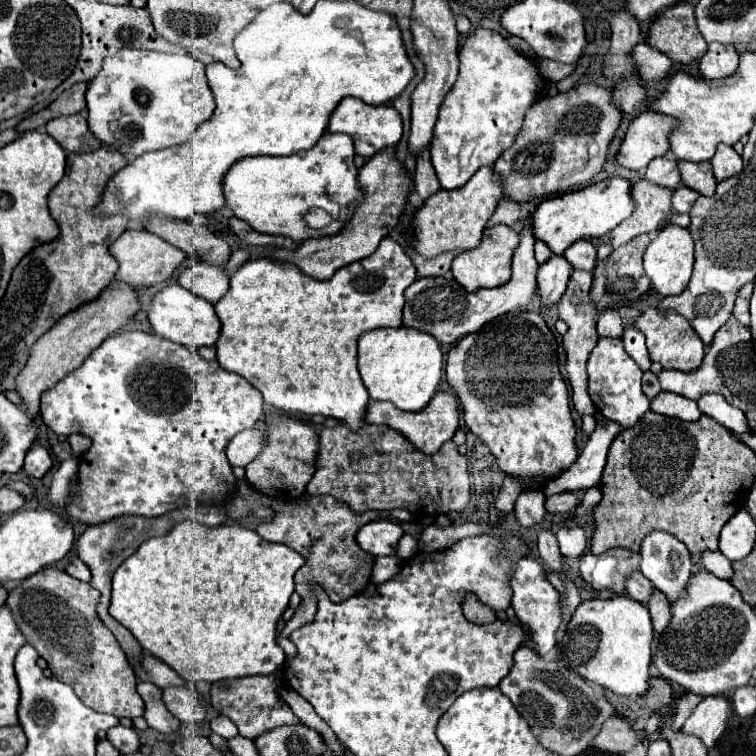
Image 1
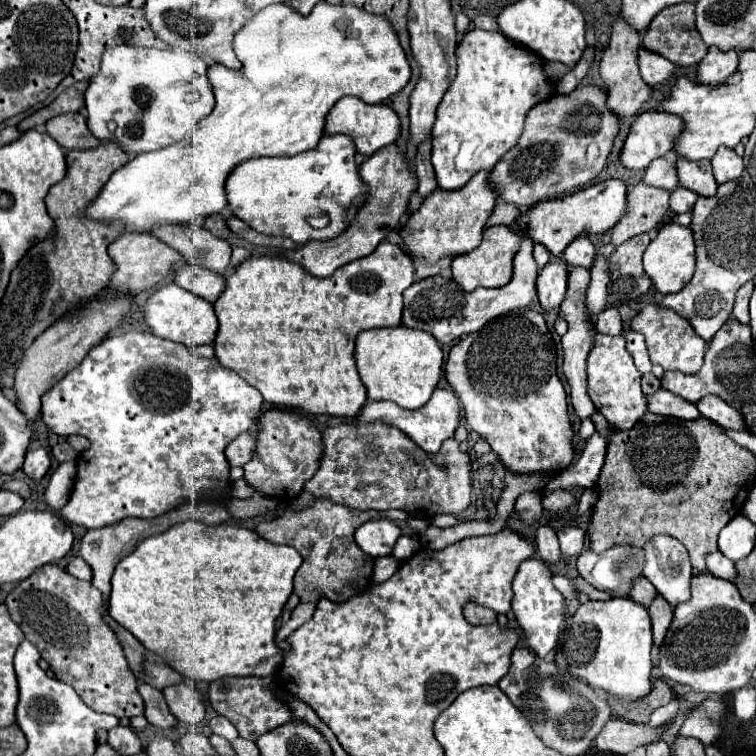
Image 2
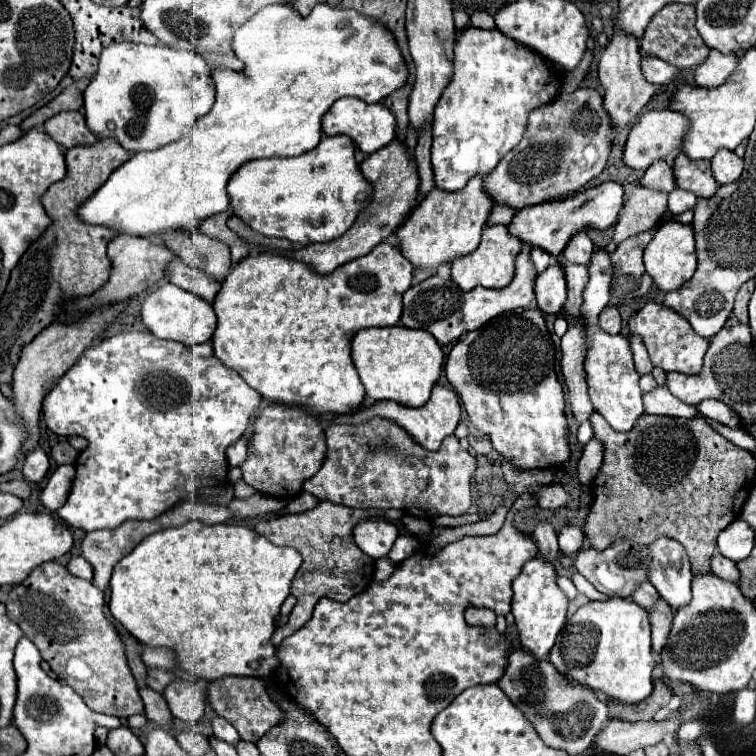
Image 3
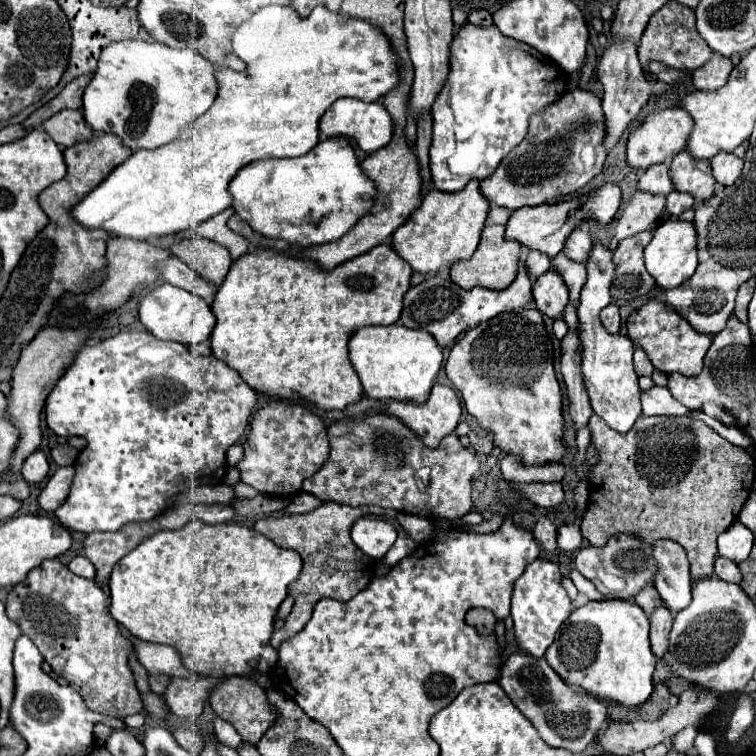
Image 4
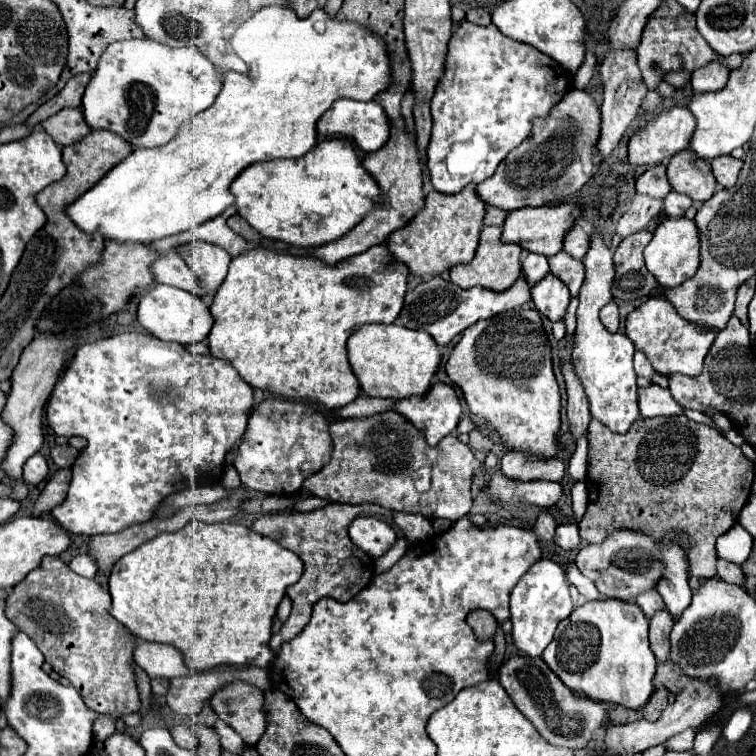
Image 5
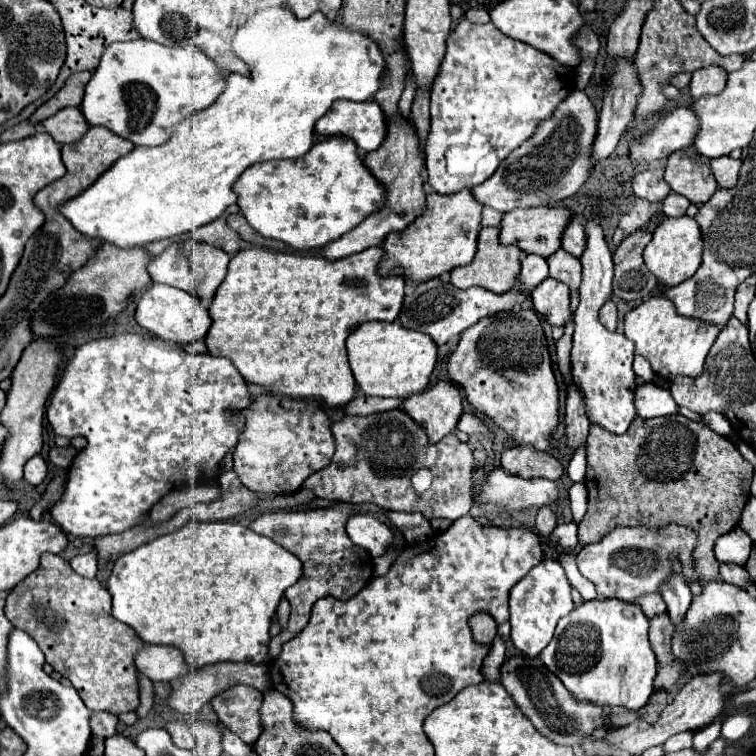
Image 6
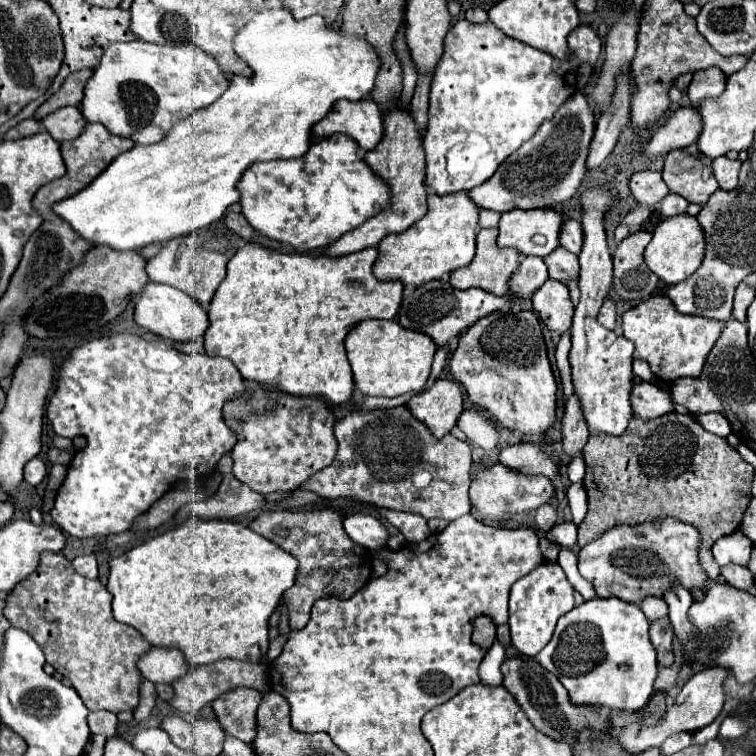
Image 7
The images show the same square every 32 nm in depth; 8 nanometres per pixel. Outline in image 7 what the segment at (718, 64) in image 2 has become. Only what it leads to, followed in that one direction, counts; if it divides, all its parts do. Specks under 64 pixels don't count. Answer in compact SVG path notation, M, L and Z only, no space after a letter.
M706 68L700 72L694 72L692 84L688 86L688 98L692 102L694 108L698 108L702 100L712 100L718 98L718 94L724 92L724 84L726 84L726 76L720 68Z

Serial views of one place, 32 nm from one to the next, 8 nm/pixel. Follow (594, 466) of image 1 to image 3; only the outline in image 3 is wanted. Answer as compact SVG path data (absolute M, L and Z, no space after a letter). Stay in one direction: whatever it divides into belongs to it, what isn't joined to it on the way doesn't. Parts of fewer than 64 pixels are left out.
M590 440L584 448L584 454L576 466L576 474L578 474L578 482L580 484L590 484L592 478L596 476L598 468L602 464L602 446L598 440Z

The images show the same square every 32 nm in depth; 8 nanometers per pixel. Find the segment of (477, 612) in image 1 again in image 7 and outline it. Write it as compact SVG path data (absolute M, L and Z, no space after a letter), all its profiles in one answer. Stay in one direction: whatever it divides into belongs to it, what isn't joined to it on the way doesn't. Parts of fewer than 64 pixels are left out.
M480 616L474 620L474 632L472 632L472 642L484 650L488 650L496 640L496 626L492 624L490 618Z

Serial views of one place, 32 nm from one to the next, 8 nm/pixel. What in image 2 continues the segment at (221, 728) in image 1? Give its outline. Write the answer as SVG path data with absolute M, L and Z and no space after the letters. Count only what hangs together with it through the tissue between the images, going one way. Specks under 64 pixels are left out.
M216 716L210 720L210 728L214 734L226 738L228 742L234 742L238 738L238 730L234 728L234 724L230 720L226 720L224 716Z

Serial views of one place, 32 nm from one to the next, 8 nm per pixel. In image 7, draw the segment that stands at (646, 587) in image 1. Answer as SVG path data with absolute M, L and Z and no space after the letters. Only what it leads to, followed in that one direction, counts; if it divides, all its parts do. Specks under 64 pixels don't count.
M644 598L640 608L650 622L654 622L658 618L668 618L668 606L662 598Z

